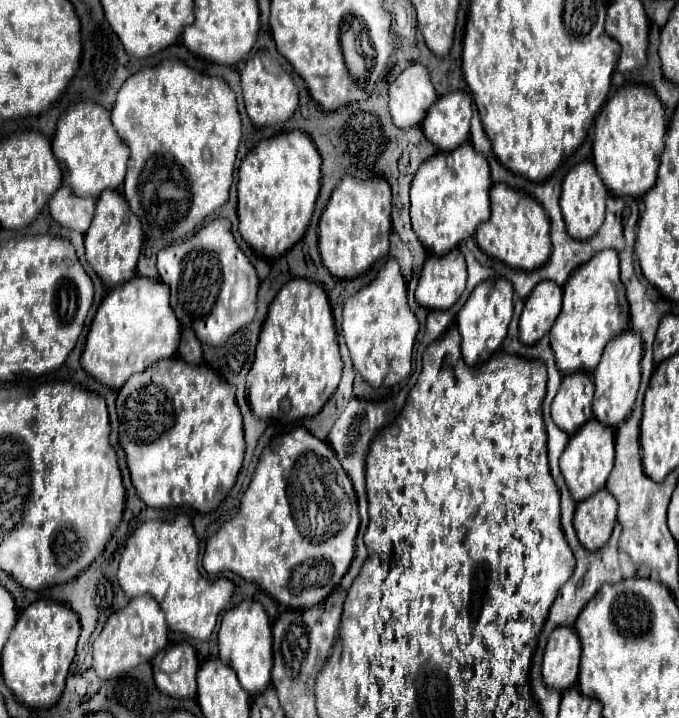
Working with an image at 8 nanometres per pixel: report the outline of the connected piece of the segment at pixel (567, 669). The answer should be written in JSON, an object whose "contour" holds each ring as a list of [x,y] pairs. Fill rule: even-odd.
{"contour":[[[556,626],[556,630],[548,638],[544,652],[544,682],[558,692],[566,690],[568,686],[574,686],[578,678],[580,654],[582,642],[576,630],[572,626]]]}

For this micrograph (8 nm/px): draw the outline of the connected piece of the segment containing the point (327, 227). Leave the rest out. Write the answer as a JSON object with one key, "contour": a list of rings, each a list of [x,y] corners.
{"contour":[[[344,174],[340,184],[334,188],[318,224],[318,250],[322,264],[334,278],[346,280],[356,278],[366,272],[380,256],[388,254],[388,236],[390,236],[390,184],[384,178],[354,178]]]}

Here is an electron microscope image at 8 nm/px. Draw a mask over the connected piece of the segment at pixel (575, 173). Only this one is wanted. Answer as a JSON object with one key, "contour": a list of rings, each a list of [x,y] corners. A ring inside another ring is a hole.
{"contour":[[[584,160],[580,164],[576,164],[564,178],[562,182],[562,196],[560,196],[560,208],[562,208],[562,216],[568,228],[568,234],[572,238],[580,238],[580,240],[588,240],[592,238],[598,228],[604,222],[604,208],[606,208],[606,196],[608,190],[604,186],[604,182],[600,182],[600,176],[596,174],[596,168],[592,166],[592,162]]]}

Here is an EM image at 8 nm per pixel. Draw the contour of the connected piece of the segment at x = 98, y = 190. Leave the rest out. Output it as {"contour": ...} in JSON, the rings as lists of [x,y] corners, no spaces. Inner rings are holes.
{"contour":[[[76,102],[62,114],[52,138],[52,152],[60,162],[64,174],[62,182],[72,186],[76,194],[92,198],[98,198],[106,188],[118,188],[124,182],[130,156],[128,146],[118,138],[112,126],[110,110],[96,102]]]}

